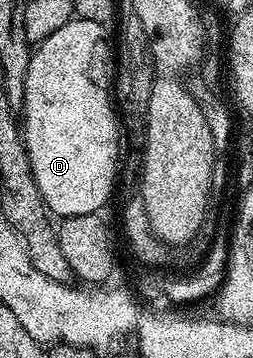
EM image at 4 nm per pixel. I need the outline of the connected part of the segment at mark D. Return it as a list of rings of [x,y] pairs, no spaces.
[[[78,18],[70,20],[32,51],[29,74],[25,74],[21,113],[23,144],[27,147],[31,173],[47,211],[59,218],[102,213],[111,196],[111,188],[113,192],[117,184],[121,125],[113,103],[113,48],[111,52],[107,45],[107,31],[97,22]]]

